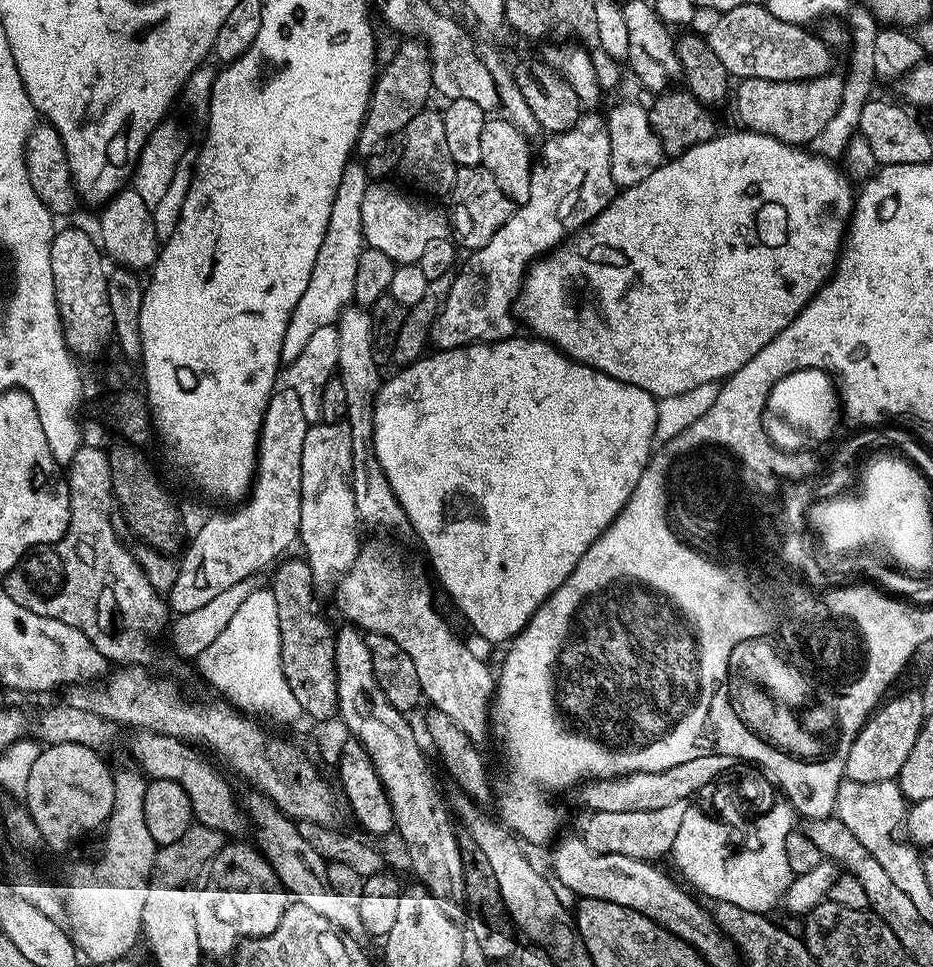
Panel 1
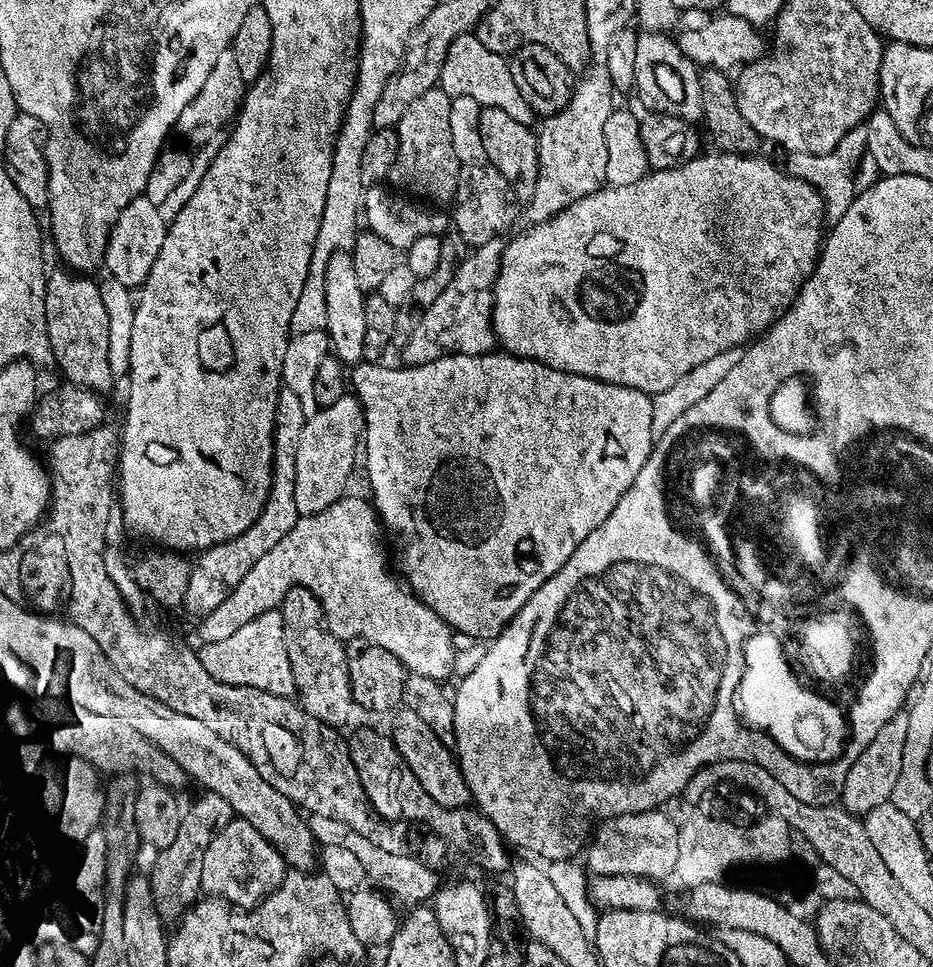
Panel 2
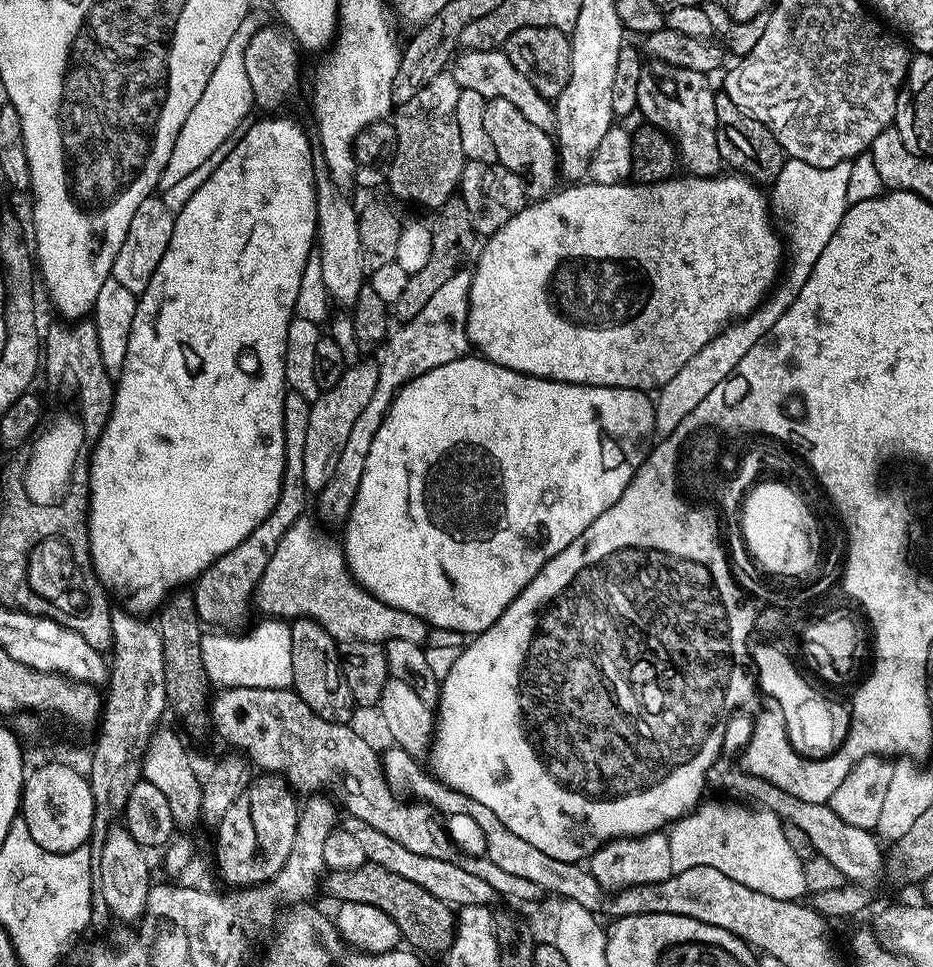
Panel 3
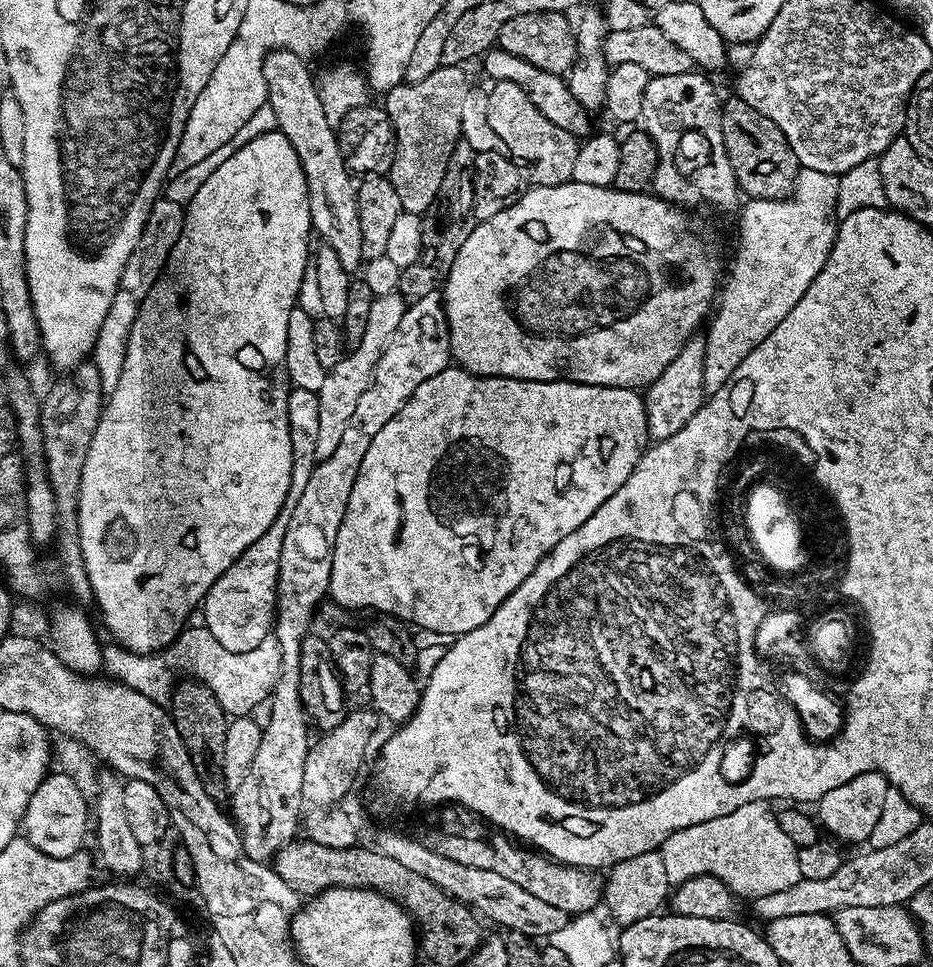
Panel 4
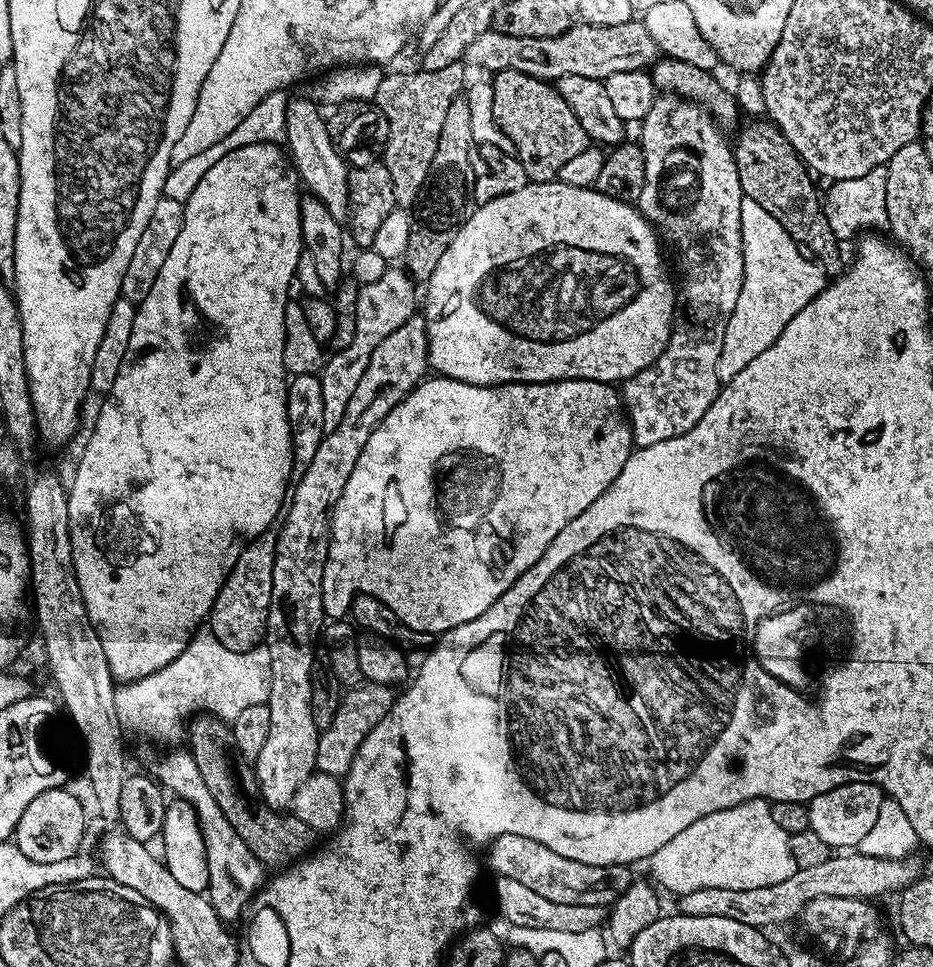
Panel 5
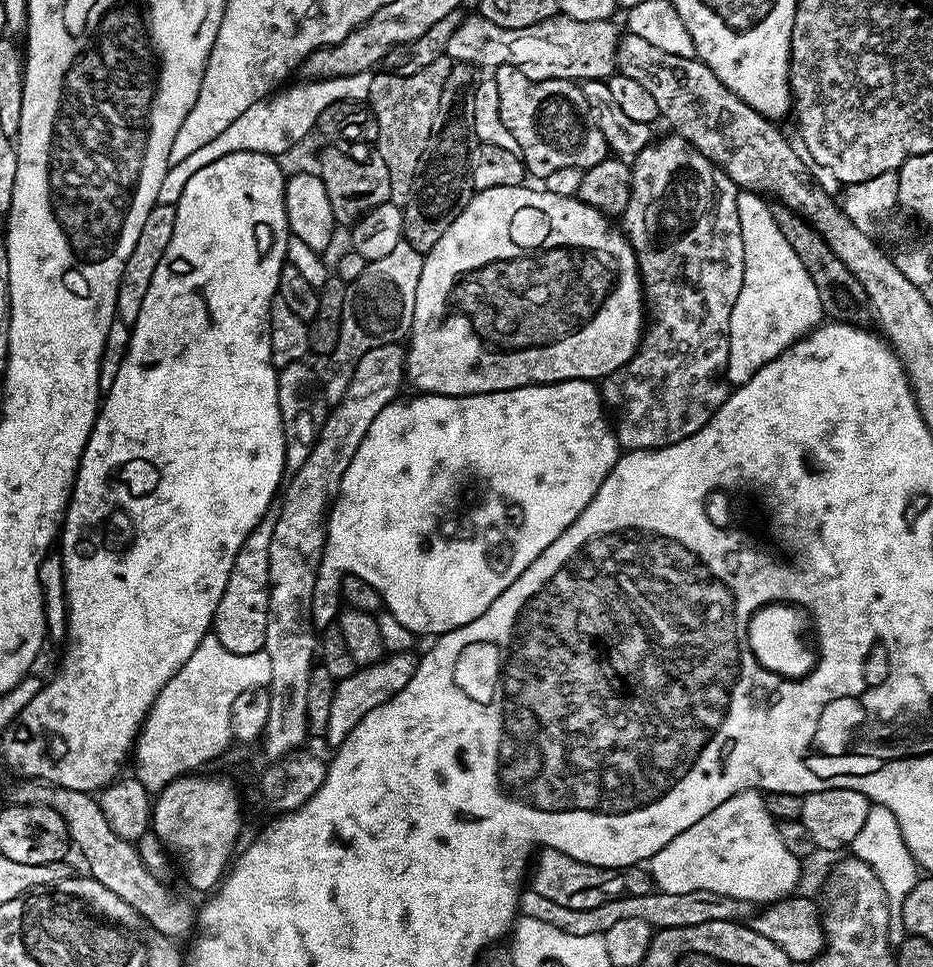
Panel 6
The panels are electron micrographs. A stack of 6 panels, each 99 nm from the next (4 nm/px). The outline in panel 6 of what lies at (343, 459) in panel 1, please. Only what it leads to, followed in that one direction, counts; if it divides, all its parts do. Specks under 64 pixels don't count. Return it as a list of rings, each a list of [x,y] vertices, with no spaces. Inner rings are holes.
[[[401,242],[394,245],[390,254],[386,254],[386,258],[367,261],[362,274],[358,274],[358,278],[347,281],[342,302],[342,326],[335,350],[335,355],[340,356],[340,360],[344,364],[338,365],[325,380],[324,377],[322,380],[322,391],[329,405],[334,406],[346,394],[346,386],[350,386],[352,377],[352,363],[360,360],[362,354],[366,354],[366,350],[374,350],[374,346],[403,341],[411,333],[414,298],[418,294],[418,278],[422,278],[423,265],[424,256],[418,250],[414,250],[414,246],[410,246],[407,242]]]

